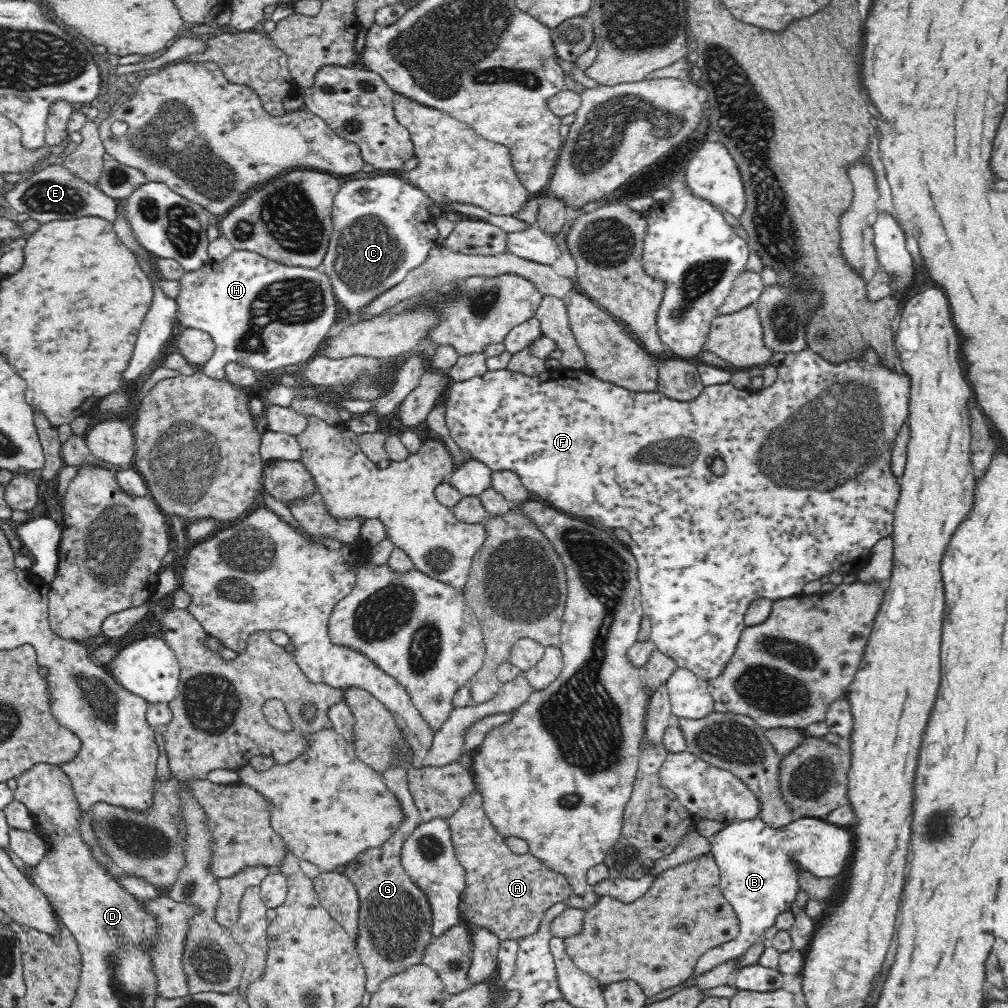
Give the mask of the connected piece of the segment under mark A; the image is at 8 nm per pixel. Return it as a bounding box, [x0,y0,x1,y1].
[448,790,573,940]

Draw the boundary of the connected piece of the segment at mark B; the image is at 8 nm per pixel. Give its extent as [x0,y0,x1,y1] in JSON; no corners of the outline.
[686,816,853,981]

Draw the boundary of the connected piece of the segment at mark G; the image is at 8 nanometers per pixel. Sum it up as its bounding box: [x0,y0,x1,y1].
[344,731,433,995]

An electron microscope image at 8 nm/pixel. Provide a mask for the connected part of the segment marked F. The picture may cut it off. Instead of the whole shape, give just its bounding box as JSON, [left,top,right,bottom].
[446,347,910,680]

